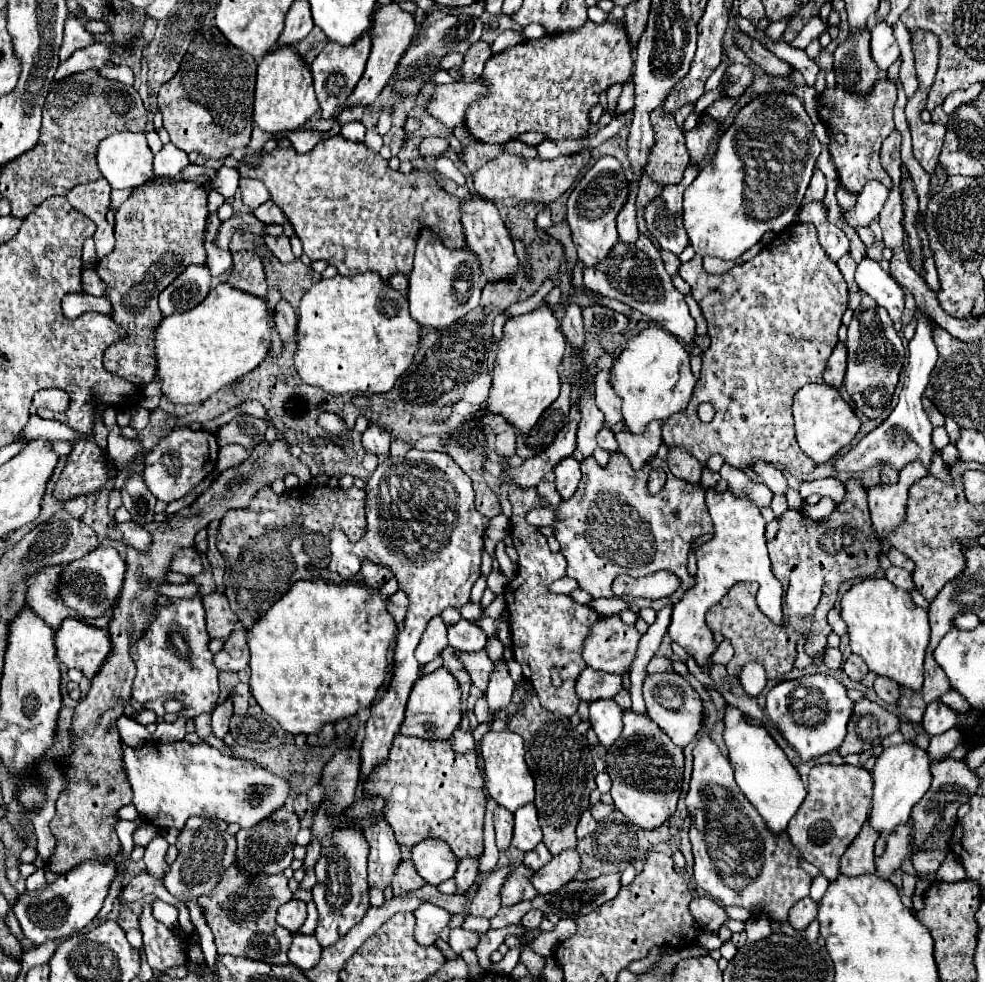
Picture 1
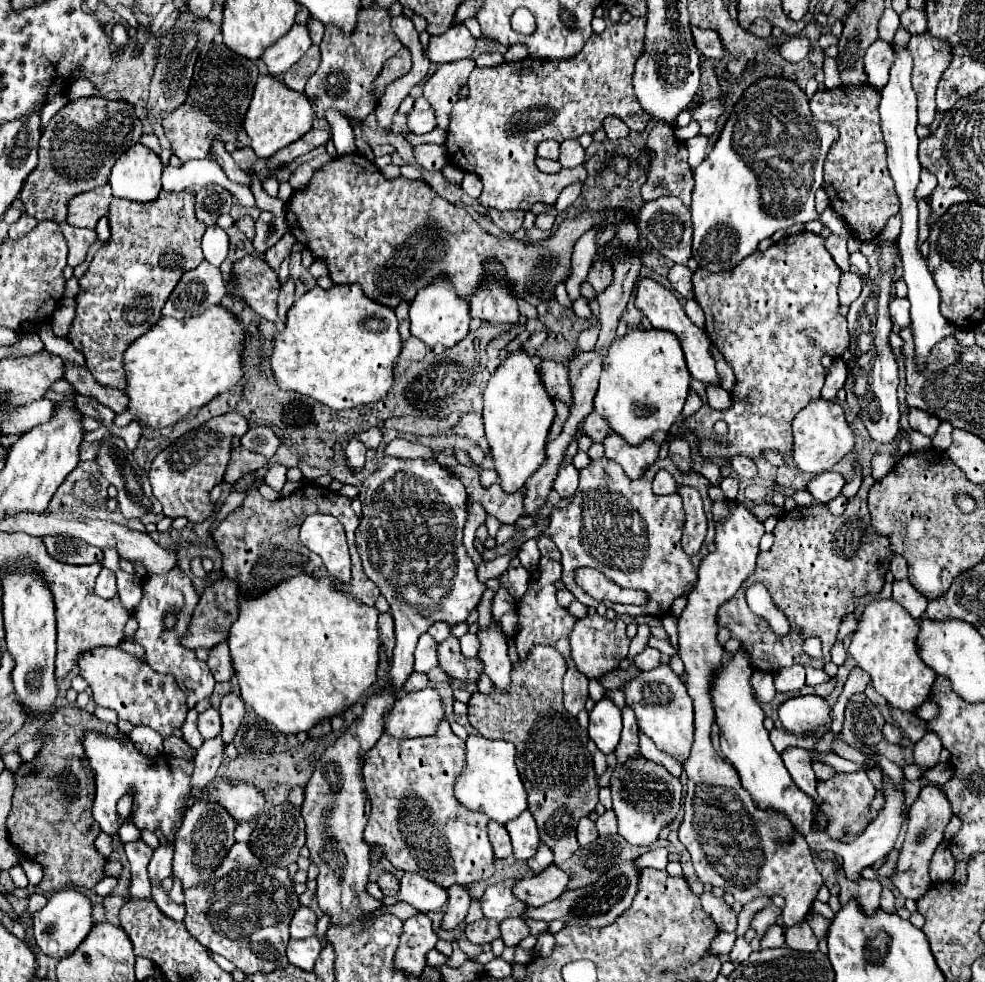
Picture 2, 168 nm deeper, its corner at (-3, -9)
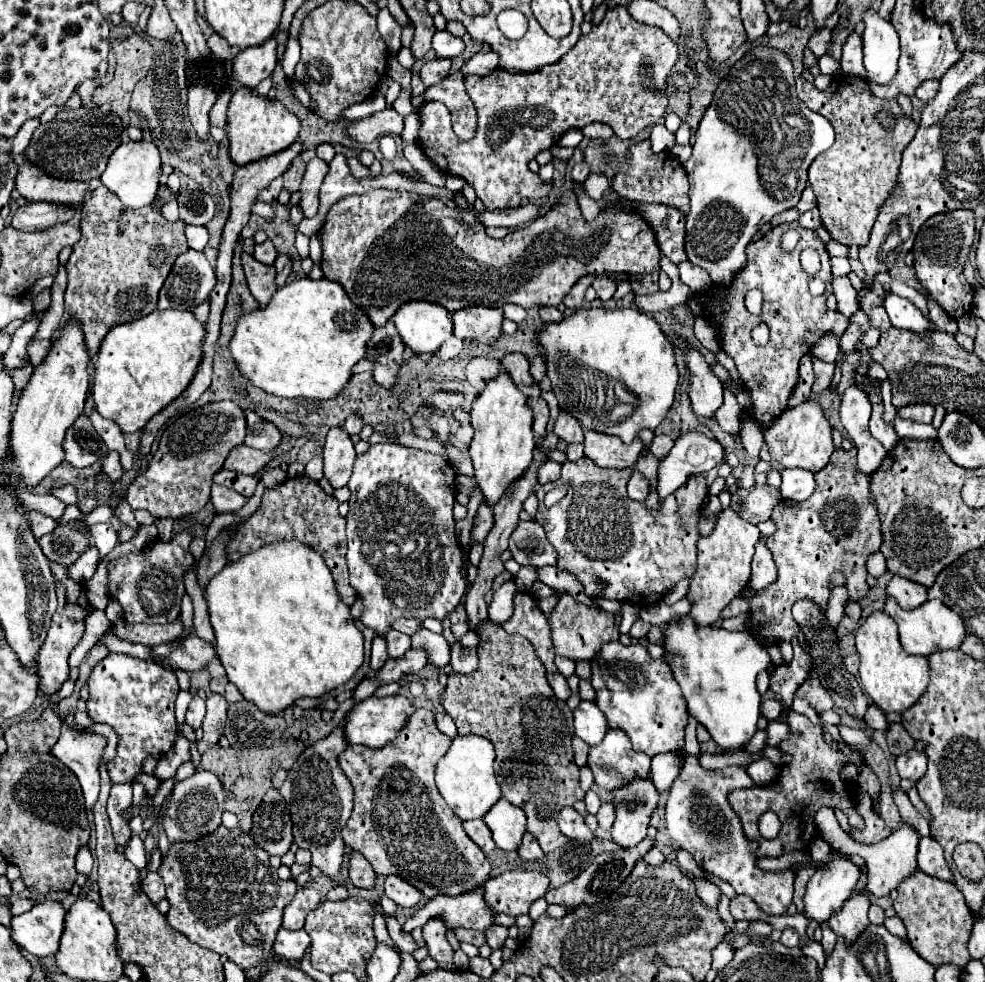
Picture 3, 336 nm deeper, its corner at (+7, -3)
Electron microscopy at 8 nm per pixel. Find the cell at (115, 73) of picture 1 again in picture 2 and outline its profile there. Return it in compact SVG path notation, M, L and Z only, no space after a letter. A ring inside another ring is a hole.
M82 78L69 86L67 96L70 100L92 96L95 90L92 82L87 78Z

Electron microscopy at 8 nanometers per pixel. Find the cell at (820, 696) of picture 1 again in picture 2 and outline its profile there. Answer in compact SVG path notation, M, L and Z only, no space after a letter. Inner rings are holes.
M798 696L786 700L778 708L778 718L782 722L782 728L792 734L808 734L820 726L830 730L832 706L822 696Z

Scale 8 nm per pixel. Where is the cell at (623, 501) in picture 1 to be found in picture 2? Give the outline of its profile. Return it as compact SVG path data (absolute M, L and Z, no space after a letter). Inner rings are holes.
M610 458L594 460L588 468L580 470L580 486L574 496L560 500L552 514L550 514L550 526L544 532L554 540L558 550L562 552L562 582L566 588L580 600L584 606L596 608L598 604L604 604L606 608L612 608L616 614L630 614L630 616L664 616L668 614L674 598L682 596L688 586L698 576L698 566L702 556L708 554L708 544L714 540L714 520L710 512L712 500L708 498L708 486L710 482L698 474L698 472L680 472L670 458L656 460L642 478L630 480L624 470L610 462ZM658 470L668 470L678 486L686 484L700 492L706 518L708 518L708 534L706 540L696 556L688 556L682 550L682 528L684 528L684 508L682 508L682 496L678 492L668 496L656 496L652 492L652 480ZM580 566L590 566L600 570L606 578L610 578L620 588L634 588L642 586L648 592L648 604L646 606L620 606L610 600L596 602L590 598L576 582L574 582L574 570Z

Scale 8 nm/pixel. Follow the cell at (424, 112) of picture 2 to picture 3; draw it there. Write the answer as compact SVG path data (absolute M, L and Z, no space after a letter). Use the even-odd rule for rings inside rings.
M384 108L382 112L376 112L362 120L354 120L346 128L346 134L358 144L370 144L384 134L400 136L402 128L404 128L404 118L392 108Z

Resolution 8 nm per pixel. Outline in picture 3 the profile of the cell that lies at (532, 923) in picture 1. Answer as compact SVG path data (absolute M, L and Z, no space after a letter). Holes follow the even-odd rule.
M492 926L492 928L486 928L484 934L486 934L488 946L492 950L496 950L496 948L502 948L504 946L504 940L508 938L508 928L506 926Z

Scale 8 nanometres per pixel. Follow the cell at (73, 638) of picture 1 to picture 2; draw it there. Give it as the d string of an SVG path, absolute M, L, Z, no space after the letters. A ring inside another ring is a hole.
M118 646L88 650L86 654L78 656L76 664L80 668L78 674L88 682L92 690L92 700L96 706L114 710L120 720L128 720L134 726L150 726L162 738L170 736L174 728L182 726L188 712L186 694L182 694L172 676L154 672L150 666L146 666L144 660L124 652Z

